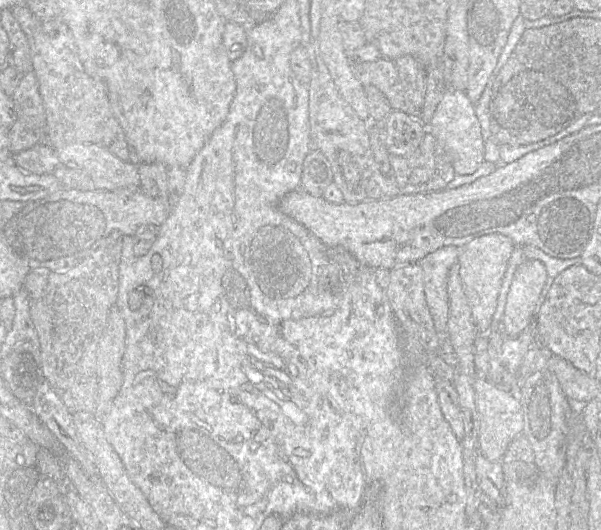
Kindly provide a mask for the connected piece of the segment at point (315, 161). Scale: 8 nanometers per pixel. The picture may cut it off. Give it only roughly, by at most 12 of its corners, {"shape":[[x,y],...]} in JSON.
{"shape":[[319,150],[304,159],[300,188],[322,197],[333,171]]}

